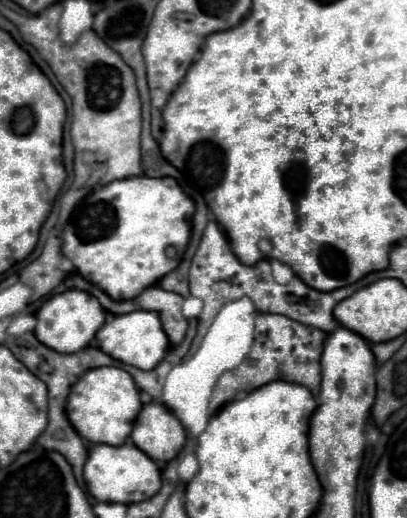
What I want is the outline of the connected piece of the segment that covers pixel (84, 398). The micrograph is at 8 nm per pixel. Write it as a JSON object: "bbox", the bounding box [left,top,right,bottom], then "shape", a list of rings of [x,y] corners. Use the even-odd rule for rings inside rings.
{"bbox":[66,366,142,446],"shape":[[[118,366],[92,368],[72,386],[68,396],[66,414],[78,434],[90,442],[106,442],[110,446],[120,446],[132,432],[134,418],[142,408],[138,388],[132,376]]]}

